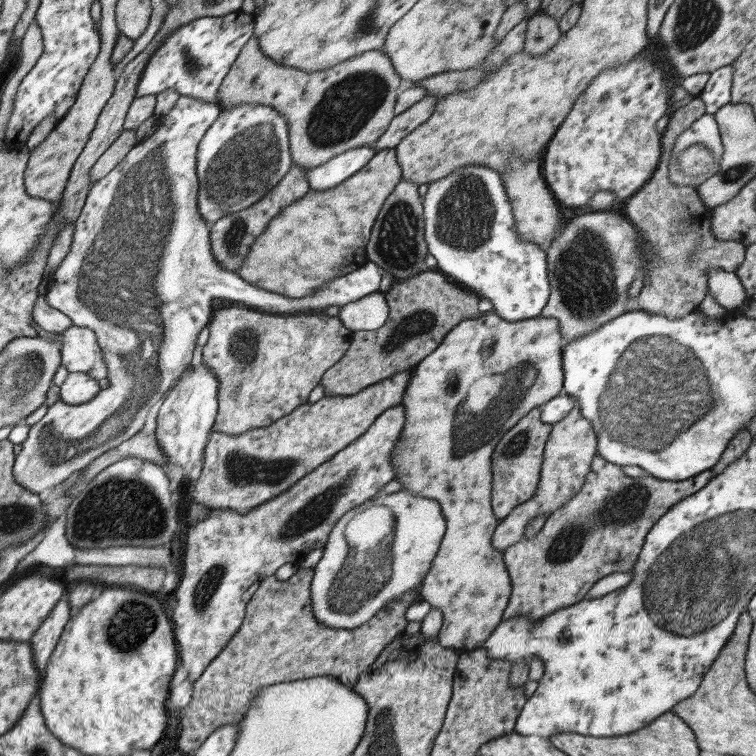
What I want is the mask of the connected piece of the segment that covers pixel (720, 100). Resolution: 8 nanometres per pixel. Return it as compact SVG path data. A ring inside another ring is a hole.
M732 65L722 66L711 72L699 95L704 101L706 114L714 115L718 109L731 103L732 76L734 76Z

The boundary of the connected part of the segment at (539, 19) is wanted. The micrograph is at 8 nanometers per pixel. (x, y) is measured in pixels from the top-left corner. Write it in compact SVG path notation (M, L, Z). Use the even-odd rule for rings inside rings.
M538 10L528 19L523 51L530 56L546 54L561 36L559 20L547 11Z

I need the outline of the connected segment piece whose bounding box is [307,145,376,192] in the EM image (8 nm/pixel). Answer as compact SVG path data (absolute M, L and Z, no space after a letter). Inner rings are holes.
M366 145L334 155L325 164L307 170L310 189L322 192L339 186L346 178L366 166L375 154L373 146Z

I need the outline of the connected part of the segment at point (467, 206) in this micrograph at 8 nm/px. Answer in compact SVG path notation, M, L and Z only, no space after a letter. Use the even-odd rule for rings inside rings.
M466 165L430 183L423 200L423 216L427 250L436 258L442 273L481 299L490 300L494 306L491 312L508 322L541 316L551 294L546 250L538 244L516 238L514 218L500 173L491 170L489 166Z

